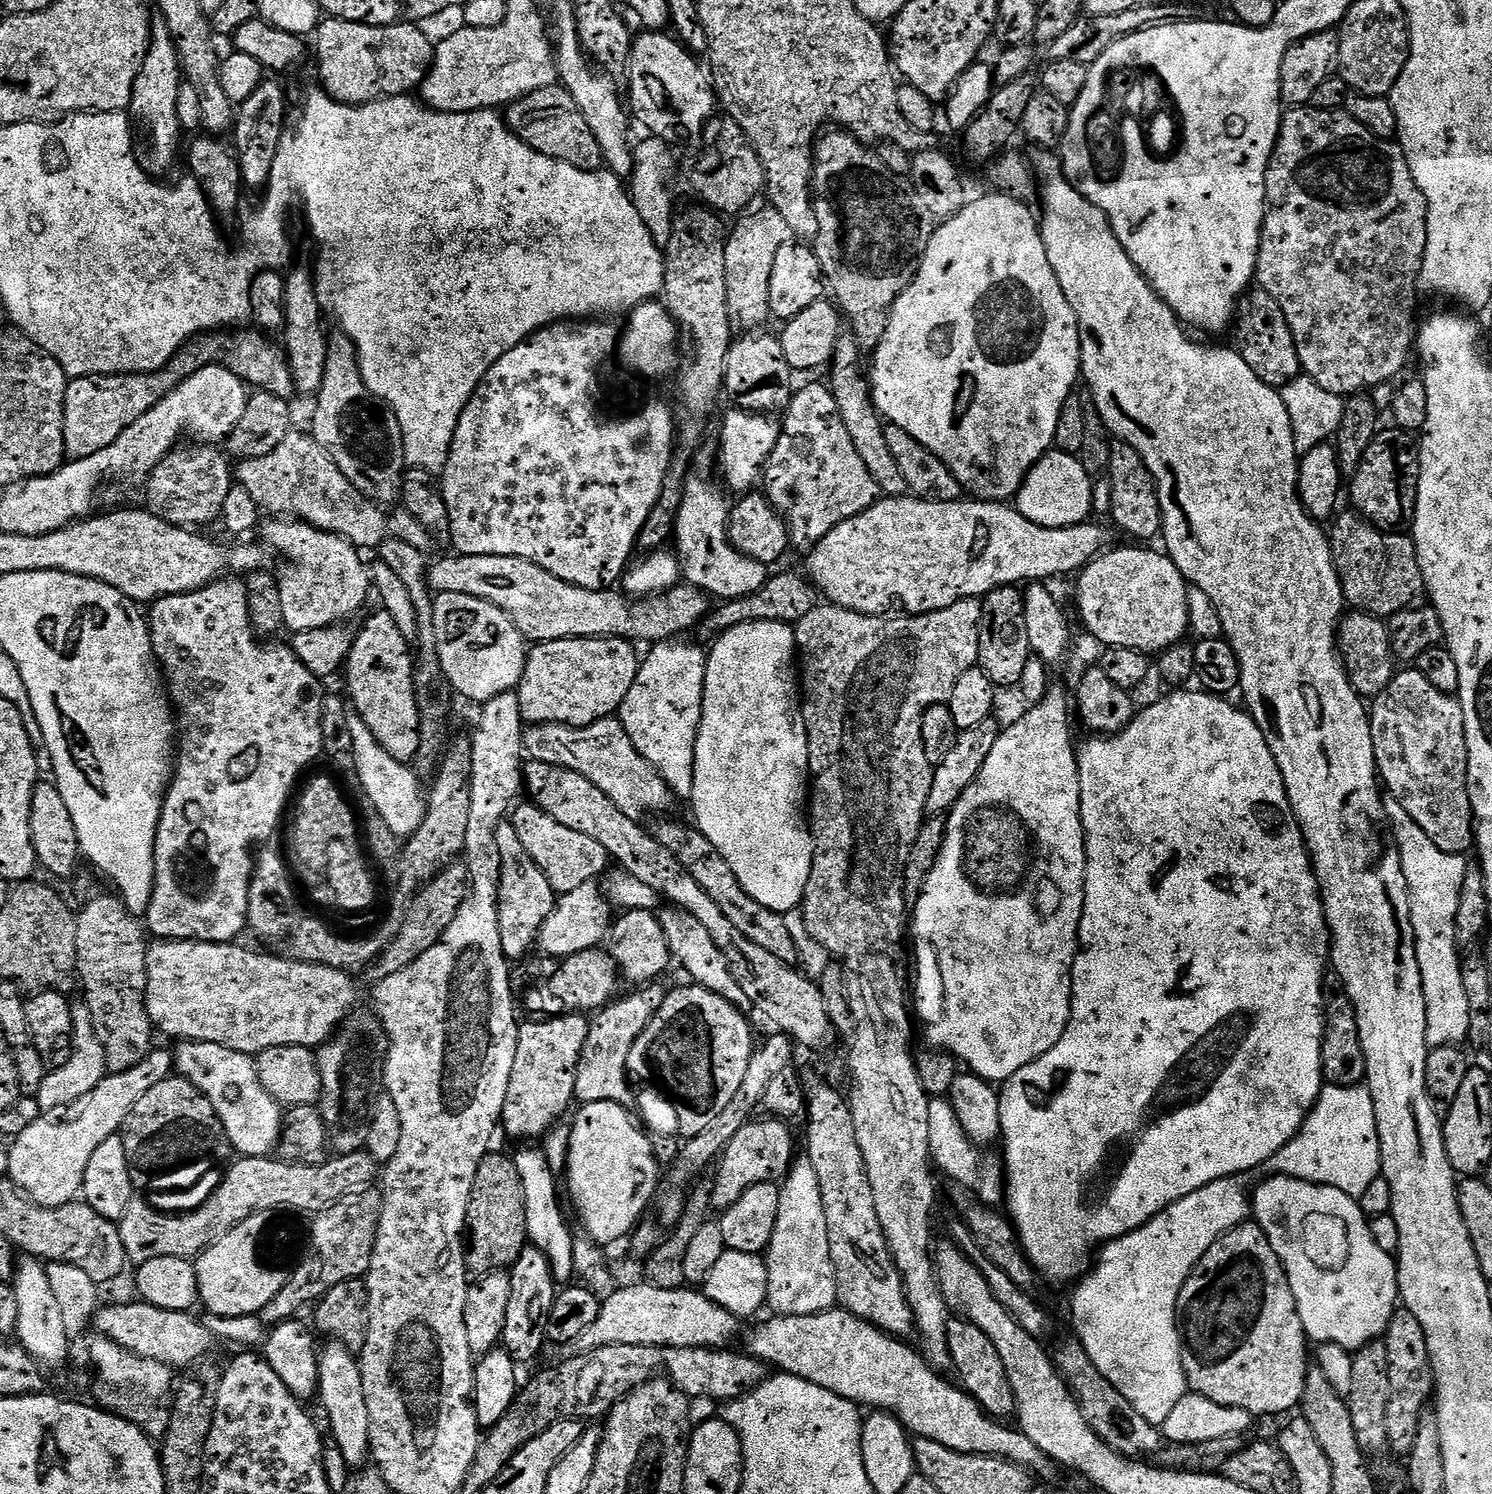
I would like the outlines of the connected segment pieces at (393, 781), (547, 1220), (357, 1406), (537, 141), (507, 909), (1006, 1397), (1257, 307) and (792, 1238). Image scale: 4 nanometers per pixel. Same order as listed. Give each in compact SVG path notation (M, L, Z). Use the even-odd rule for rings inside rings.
M352 714L348 717L348 733L352 739L352 763L354 772L360 775L360 784L368 795L371 807L394 830L398 838L412 836L422 826L424 809L426 807L426 792L420 789L420 780L411 772L408 764L403 764L393 759L392 755L385 751L374 738L372 732L366 727L359 716Z
M524 1146L520 1153L515 1153L514 1159L516 1161L516 1169L518 1170L518 1178L522 1182L522 1194L524 1195L524 1205L526 1206L526 1230L528 1231L528 1244L533 1248L537 1248L540 1253L548 1260L548 1268L552 1271L552 1279L556 1282L557 1285L564 1286L569 1283L568 1279L573 1279L575 1268L573 1266L573 1250L572 1246L574 1243L574 1236L571 1236L568 1230L568 1220L564 1217L564 1212L560 1209L560 1196L562 1200L562 1192L556 1189L556 1180L558 1180L557 1173L553 1172L552 1167L549 1166L547 1158L544 1157L543 1151L539 1147L532 1148L536 1146Z
M328 1342L319 1349L318 1355L318 1401L324 1407L328 1428L332 1431L331 1443L340 1451L340 1459L349 1469L356 1470L369 1459L368 1415L362 1398L360 1365L357 1357L348 1353L349 1348L342 1342Z
M553 86L534 90L507 105L507 112L508 129L526 146L538 150L538 154L546 154L546 158L566 162L578 170L587 172L597 171L601 167L602 157L598 142L590 126L586 126L586 118L582 118L574 98L564 87Z
M515 851L513 852L499 853L498 856L500 869L498 930L505 956L509 961L520 962L533 951L531 948L537 943L542 922L546 922L546 918L554 910L558 896L535 864L525 862Z
M952 1318L948 1321L948 1345L950 1346L952 1368L954 1373L956 1372L957 1378L955 1379L959 1387L963 1388L989 1416L1004 1418L1007 1412L1011 1413L1015 1409L1016 1399L1010 1382L1006 1378L1002 1360L998 1358L994 1346L990 1346L990 1340L970 1321L963 1318Z
M1256 286L1244 293L1238 301L1236 315L1234 317L1234 329L1236 328L1235 351L1240 357L1258 374L1266 386L1280 390L1297 376L1301 375L1300 359L1298 350L1294 346L1294 334L1274 298L1266 294L1264 289Z
M806 1158L793 1159L779 1185L780 1197L772 1237L766 1249L767 1307L778 1316L809 1316L837 1307L836 1275L826 1234L826 1216L814 1166Z

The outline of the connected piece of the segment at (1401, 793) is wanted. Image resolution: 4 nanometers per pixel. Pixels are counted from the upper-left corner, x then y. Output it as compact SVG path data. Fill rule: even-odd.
M1415 670L1409 672L1397 671L1393 675L1392 680L1386 686L1386 690L1379 692L1370 704L1370 738L1374 746L1374 758L1376 759L1376 771L1378 773L1379 783L1389 792L1395 799L1397 811L1404 813L1410 821L1434 843L1443 853L1454 853L1456 855L1465 855L1471 851L1474 844L1474 821L1472 819L1472 807L1468 802L1468 751L1466 750L1466 734L1464 733L1464 719L1462 718L1462 710L1460 709L1460 701L1455 695L1439 692L1434 686L1430 686L1430 682L1426 682L1426 678L1422 678L1422 674Z

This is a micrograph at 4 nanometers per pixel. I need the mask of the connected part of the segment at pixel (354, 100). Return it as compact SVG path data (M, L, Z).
M321 19L314 39L316 72L320 75L319 87L324 95L340 104L361 105L411 93L423 83L434 51L433 41L428 41L416 28L419 27L412 22L375 28L349 20Z

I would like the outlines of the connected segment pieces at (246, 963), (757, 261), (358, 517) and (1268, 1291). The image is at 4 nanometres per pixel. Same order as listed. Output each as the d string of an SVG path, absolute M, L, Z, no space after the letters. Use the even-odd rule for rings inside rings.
M161 940L153 943L146 954L146 986L144 987L144 1005L148 1016L152 1019L153 1029L165 1032L168 1036L176 1036L177 1041L197 1040L198 1042L214 1042L218 1046L226 1046L230 1050L238 1050L249 1054L258 1054L262 1050L270 1050L274 1046L302 1046L313 1050L321 1044L328 1043L330 1037L345 1023L348 1011L356 1000L356 988L352 985L353 977L346 972L339 972L321 964L304 964L300 960L290 960L283 955L263 956L260 952L251 952L248 948L239 948L239 943L207 944L201 940Z
M771 206L749 211L727 233L724 242L726 254L726 306L731 327L739 330L760 330L770 320L768 308L770 274L778 248L789 239L789 223L784 221L780 212Z
M289 431L288 436L266 454L266 458L250 458L235 465L235 483L250 494L261 513L268 512L264 514L272 518L303 520L318 530L350 541L357 550L376 550L395 538L414 546L419 552L429 551L433 537L409 512L397 510L388 517L377 501L363 496L345 478L311 434L296 431Z
M1254 1222L1239 1224L1219 1236L1202 1254L1195 1270L1182 1286L1176 1303L1180 1330L1180 1357L1189 1389L1210 1402L1241 1408L1254 1418L1280 1416L1297 1407L1310 1367L1309 1341L1298 1318L1290 1282L1274 1254L1266 1234Z

